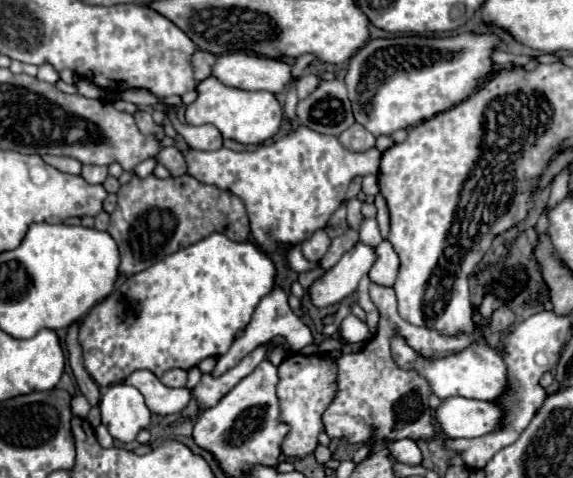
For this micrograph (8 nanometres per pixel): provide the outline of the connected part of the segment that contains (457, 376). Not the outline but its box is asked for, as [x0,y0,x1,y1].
[391,337,507,401]

